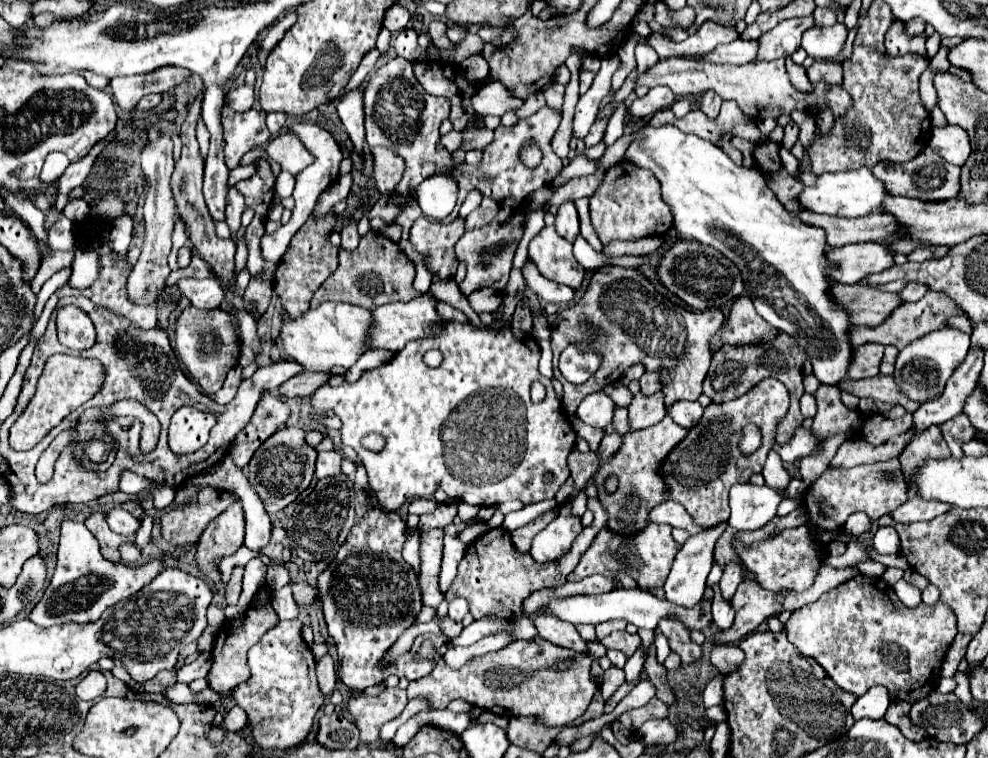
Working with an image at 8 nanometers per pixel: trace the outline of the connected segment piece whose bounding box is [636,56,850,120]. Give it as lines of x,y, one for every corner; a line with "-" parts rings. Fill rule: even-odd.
674,56
658,60
652,68
636,78
636,86
668,86
676,96
698,96
708,90
714,90
722,100
736,100
738,108
750,118
778,118
782,114
790,114
792,110
806,110
806,108
820,108
824,102
830,104
834,116
842,116
850,108
850,96
842,90
842,86
828,86
816,84
812,94
800,94
788,80
784,60
762,60
754,64
734,66
734,64
710,64
700,58
686,58
-
826,88
830,88
826,92

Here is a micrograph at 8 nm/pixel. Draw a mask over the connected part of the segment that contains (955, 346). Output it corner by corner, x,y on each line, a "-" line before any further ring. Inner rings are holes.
940,328
934,330
920,340
914,340
906,348
898,352
896,358
896,374
894,380
900,384
902,392
910,396
912,400
928,400
942,392
946,386
946,380
952,376
952,372
962,364
970,348
970,335
960,332
958,328
-
904,370
904,372
902,372

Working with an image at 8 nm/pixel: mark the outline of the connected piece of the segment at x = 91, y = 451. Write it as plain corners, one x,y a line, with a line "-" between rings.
92,438
92,440
88,442
86,450
88,450
88,456
90,456
90,462
92,462
92,464
102,464
102,462
106,462
106,458
108,458
110,446
108,446
102,438

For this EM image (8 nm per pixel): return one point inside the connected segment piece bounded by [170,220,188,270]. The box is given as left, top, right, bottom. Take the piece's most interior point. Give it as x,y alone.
179,236

